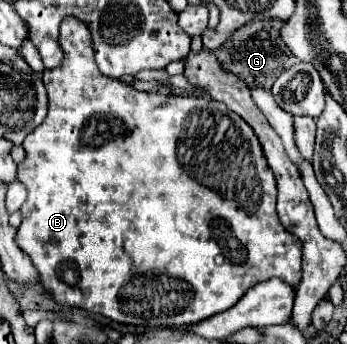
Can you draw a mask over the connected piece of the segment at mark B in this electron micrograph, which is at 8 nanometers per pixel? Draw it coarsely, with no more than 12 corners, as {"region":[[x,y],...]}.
{"region":[[60,24],[16,244],[60,304],[182,328],[298,286],[224,104]]}

